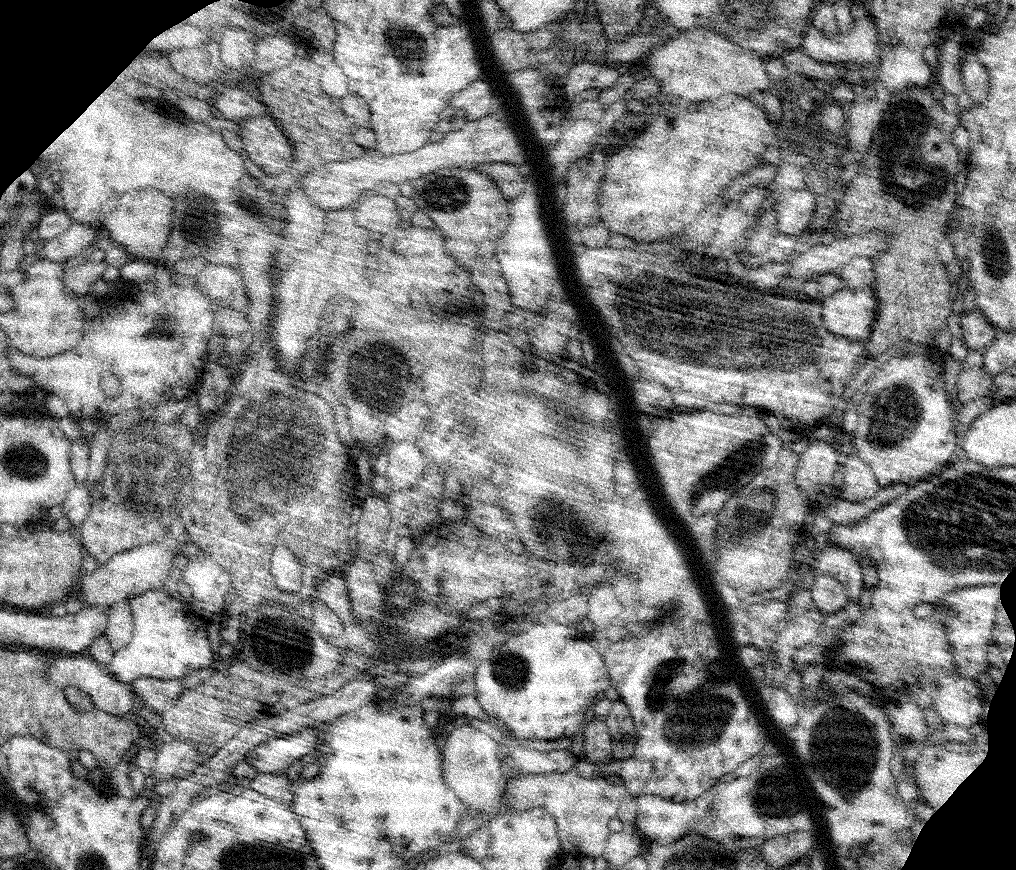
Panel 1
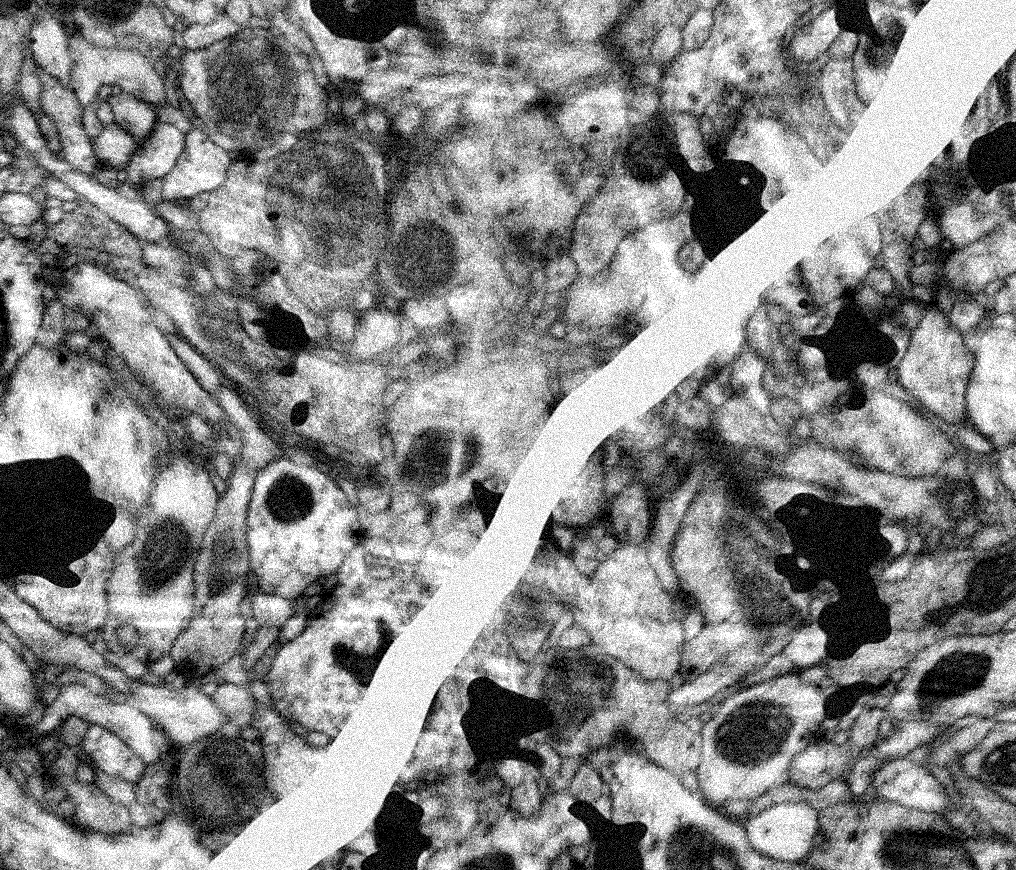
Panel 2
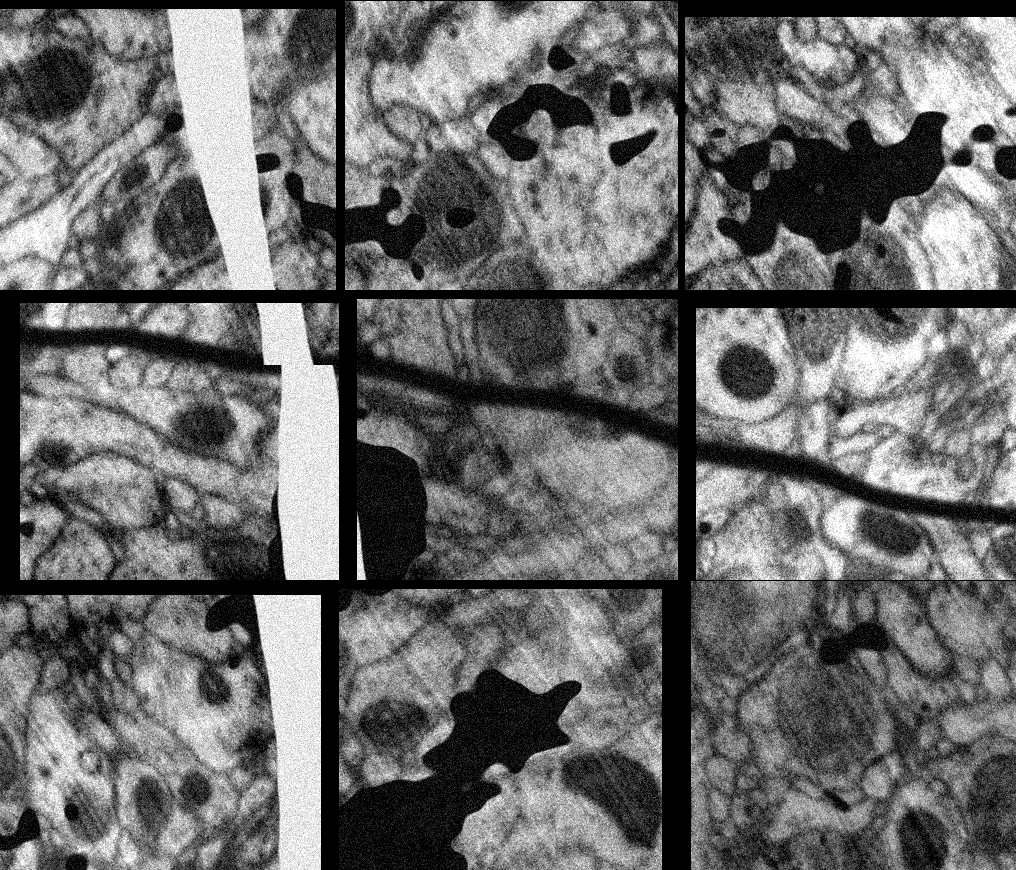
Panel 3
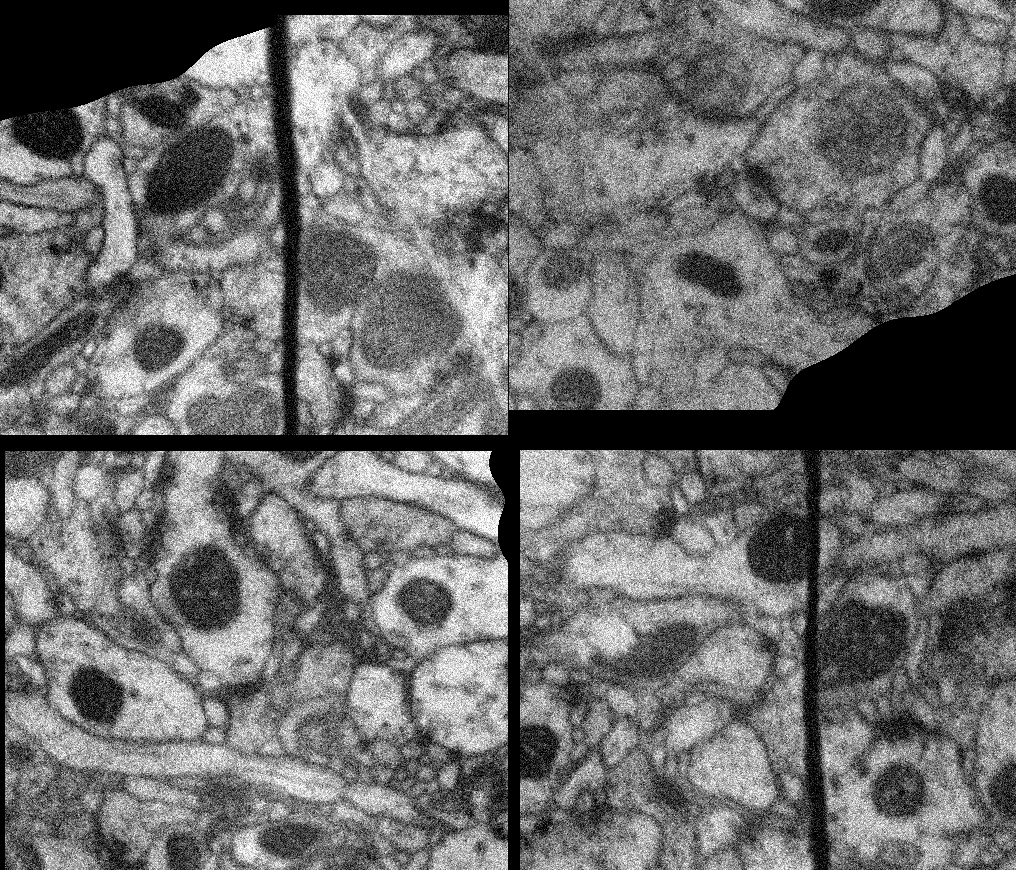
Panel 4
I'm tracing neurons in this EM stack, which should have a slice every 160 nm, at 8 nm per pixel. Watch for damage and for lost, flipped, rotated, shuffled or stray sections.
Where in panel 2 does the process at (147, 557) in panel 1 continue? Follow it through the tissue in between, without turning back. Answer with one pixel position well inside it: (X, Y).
(91, 67)

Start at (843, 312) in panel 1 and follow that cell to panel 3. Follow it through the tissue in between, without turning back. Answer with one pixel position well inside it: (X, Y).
(163, 323)

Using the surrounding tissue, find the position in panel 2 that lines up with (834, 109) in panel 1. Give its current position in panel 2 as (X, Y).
(983, 509)

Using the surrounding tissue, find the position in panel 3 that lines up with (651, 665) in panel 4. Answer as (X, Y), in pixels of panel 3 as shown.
(27, 464)

